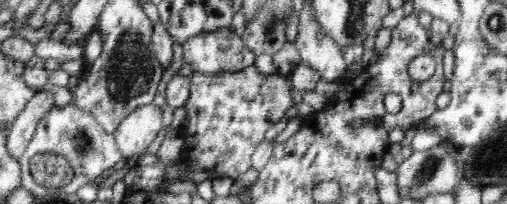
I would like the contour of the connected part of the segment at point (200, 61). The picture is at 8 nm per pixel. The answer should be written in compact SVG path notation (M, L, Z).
M228 26L197 33L181 46L184 62L193 72L236 71L255 64L255 53Z

